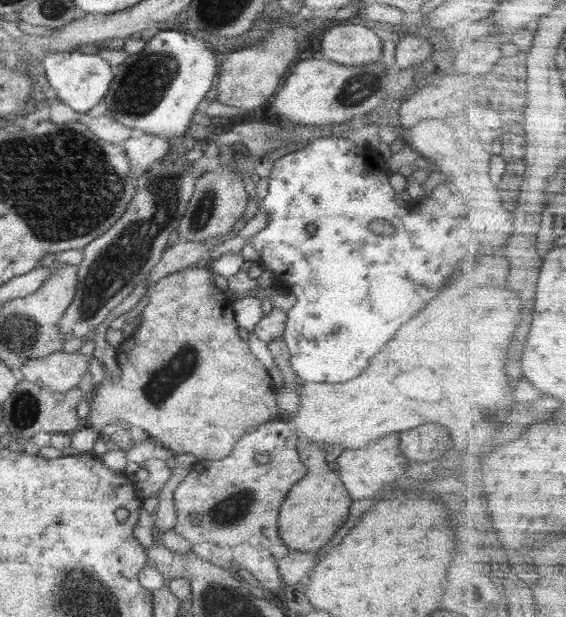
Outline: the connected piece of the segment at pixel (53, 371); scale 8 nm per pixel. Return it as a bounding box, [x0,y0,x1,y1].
[18,351,88,393]

